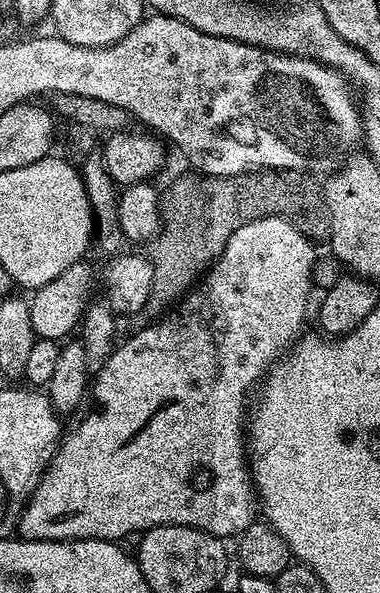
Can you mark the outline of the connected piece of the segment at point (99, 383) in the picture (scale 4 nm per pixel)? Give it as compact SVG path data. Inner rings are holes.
M260 217L235 231L227 239L221 257L212 269L198 280L156 323L146 324L134 337L118 344L103 363L91 385L91 401L97 404L81 421L73 434L66 436L56 446L53 457L44 466L43 472L21 517L17 520L16 532L23 541L111 541L120 542L120 537L129 537L133 532L154 529L160 525L186 525L202 529L213 537L236 538L252 525L259 513L259 498L253 488L253 478L246 461L247 457L247 409L245 392L256 390L259 382L269 371L269 366L282 356L302 336L305 325L305 308L309 305L309 276L317 257L313 254L314 242L304 237L290 221L282 217Z

